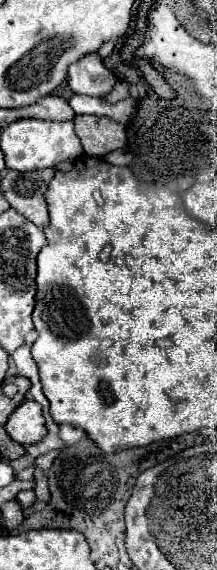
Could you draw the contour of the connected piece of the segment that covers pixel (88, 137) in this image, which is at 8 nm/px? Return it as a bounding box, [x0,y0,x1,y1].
[75,115,127,157]

